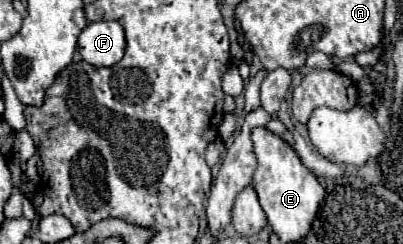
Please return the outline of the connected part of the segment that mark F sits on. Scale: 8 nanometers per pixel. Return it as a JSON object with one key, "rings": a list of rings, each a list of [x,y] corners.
{"rings":[[[93,22],[79,36],[79,54],[101,68],[117,64],[125,54],[125,32],[119,22]]]}

